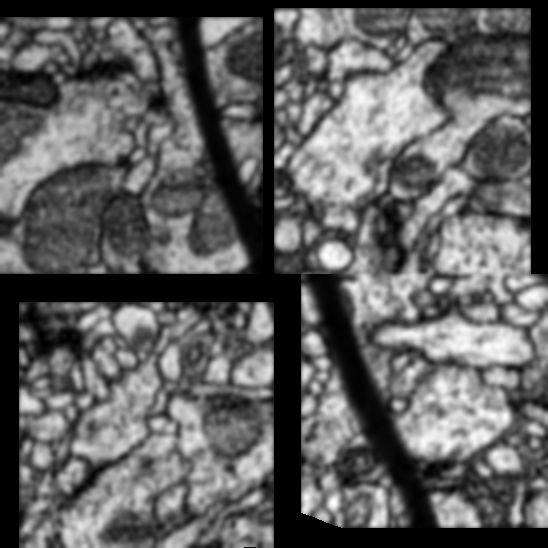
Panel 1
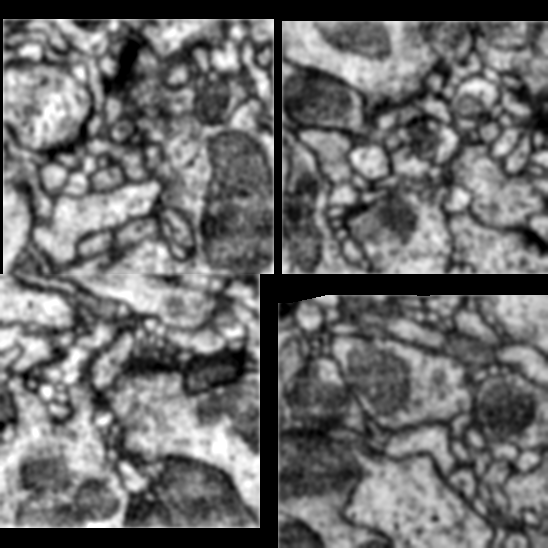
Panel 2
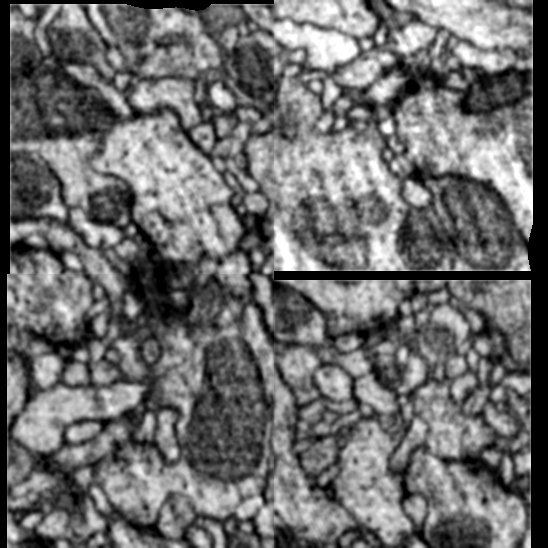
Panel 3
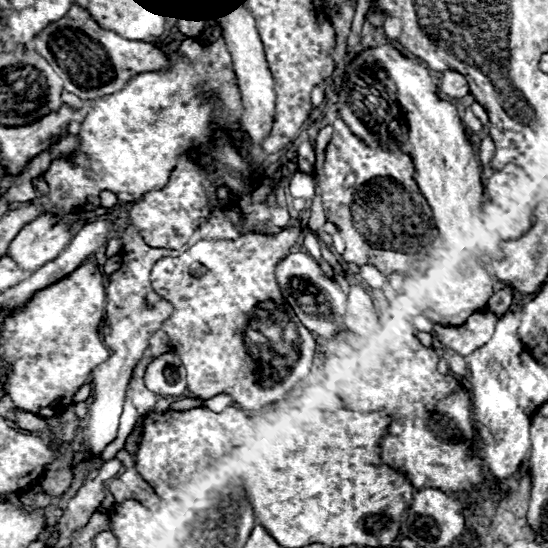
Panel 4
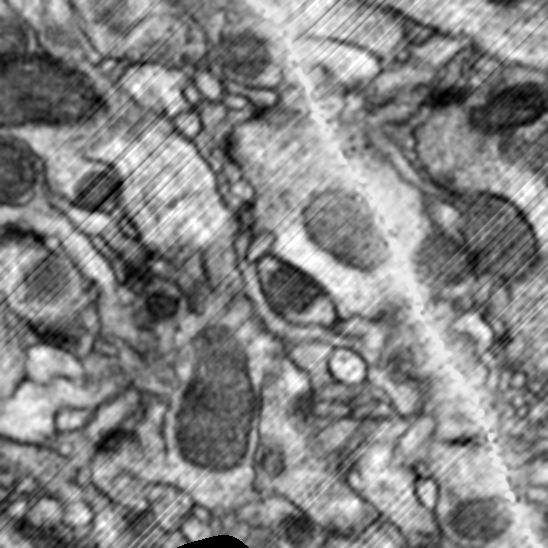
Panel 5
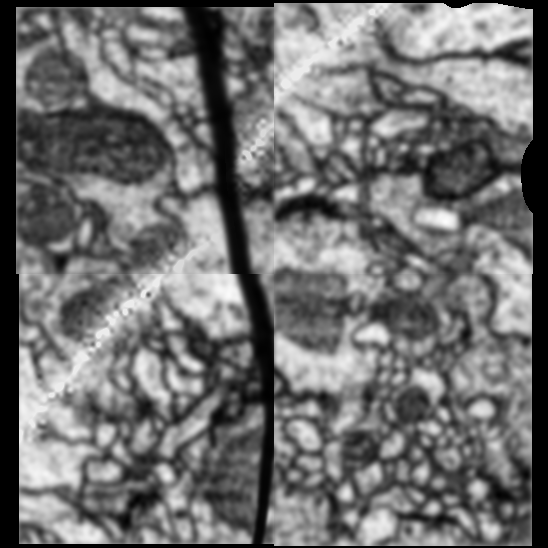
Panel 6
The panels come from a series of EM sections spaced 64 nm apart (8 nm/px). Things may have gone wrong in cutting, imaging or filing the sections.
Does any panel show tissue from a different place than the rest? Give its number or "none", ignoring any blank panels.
4

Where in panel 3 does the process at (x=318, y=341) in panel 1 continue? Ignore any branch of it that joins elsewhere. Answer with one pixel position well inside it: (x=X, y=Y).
(x=313, y=413)

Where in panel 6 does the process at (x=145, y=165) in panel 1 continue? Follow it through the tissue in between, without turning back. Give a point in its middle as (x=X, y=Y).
(x=407, y=279)

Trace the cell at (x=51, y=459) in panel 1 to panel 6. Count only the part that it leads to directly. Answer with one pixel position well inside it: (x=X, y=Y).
(x=490, y=529)

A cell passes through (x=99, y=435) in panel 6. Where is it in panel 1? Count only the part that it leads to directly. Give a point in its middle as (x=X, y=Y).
(x=516, y=317)

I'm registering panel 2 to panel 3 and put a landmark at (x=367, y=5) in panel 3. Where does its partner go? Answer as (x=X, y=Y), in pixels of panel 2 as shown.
(x=72, y=299)

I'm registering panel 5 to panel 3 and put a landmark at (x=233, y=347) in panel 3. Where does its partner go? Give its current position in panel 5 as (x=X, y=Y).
(x=221, y=337)

